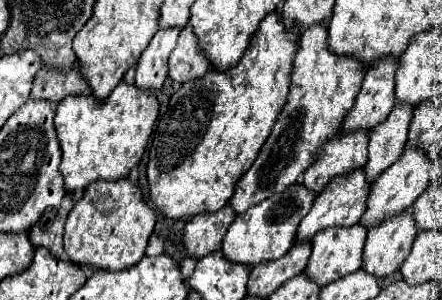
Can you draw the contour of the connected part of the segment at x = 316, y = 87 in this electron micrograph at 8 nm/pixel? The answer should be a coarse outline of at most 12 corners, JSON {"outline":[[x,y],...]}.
{"outline":[[327,24],[299,40],[287,102],[235,186],[237,214],[295,184],[335,134],[365,68]]}

